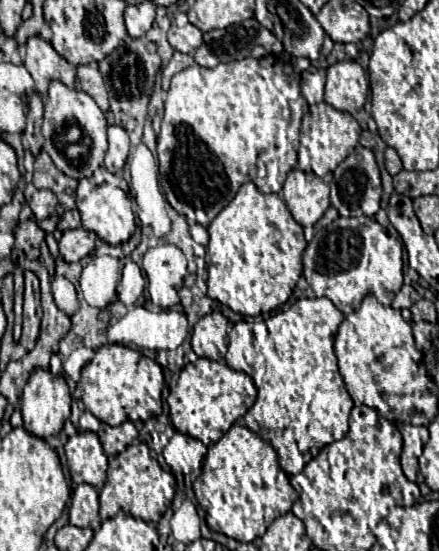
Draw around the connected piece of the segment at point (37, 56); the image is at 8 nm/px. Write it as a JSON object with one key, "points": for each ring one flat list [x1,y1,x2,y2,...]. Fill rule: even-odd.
{"points":[[30,36,26,42,24,64,36,82,36,90,44,96,52,80,60,80,66,86,74,86,76,66,66,62,50,42,42,36]]}

